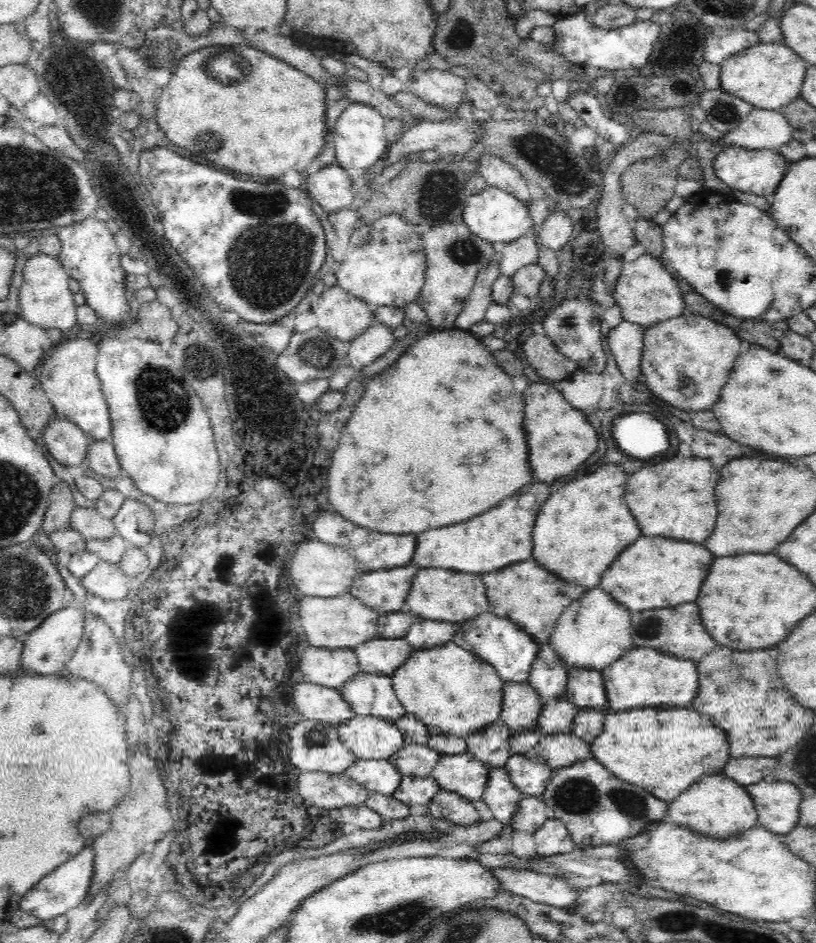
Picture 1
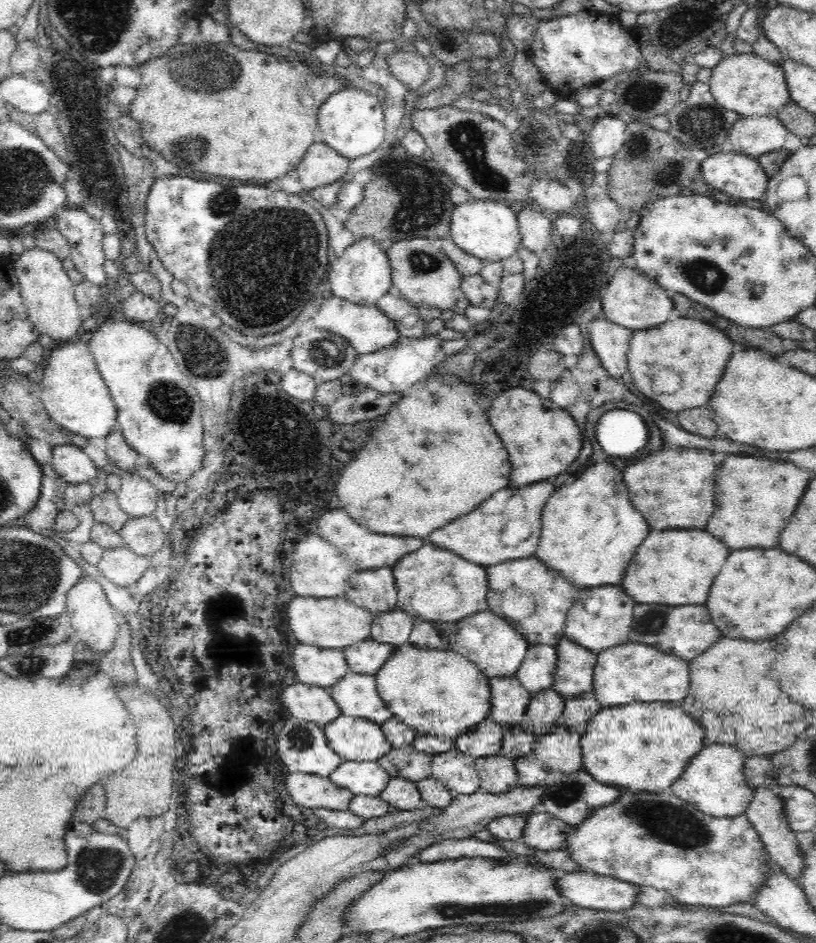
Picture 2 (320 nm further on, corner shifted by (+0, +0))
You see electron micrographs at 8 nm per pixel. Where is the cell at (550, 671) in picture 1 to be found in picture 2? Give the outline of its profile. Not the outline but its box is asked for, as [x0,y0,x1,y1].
[514,644,556,693]

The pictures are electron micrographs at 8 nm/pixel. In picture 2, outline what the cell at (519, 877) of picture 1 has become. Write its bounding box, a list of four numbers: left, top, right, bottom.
[557,871,640,911]

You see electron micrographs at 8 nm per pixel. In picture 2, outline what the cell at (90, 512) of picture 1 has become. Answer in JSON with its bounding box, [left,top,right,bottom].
[89,490,131,532]

